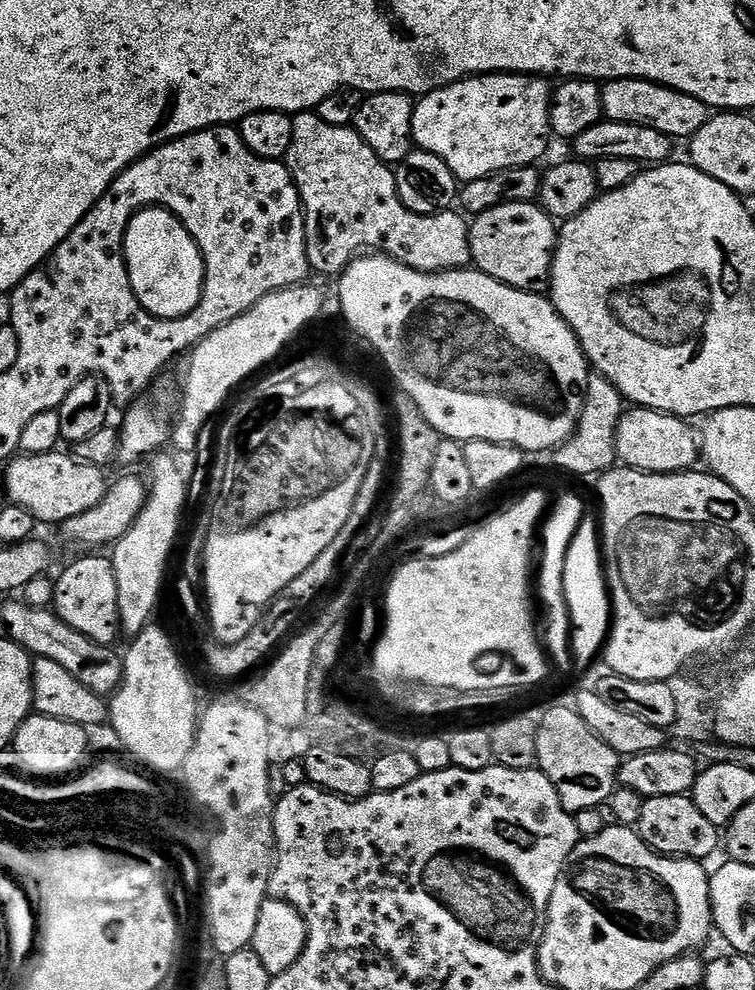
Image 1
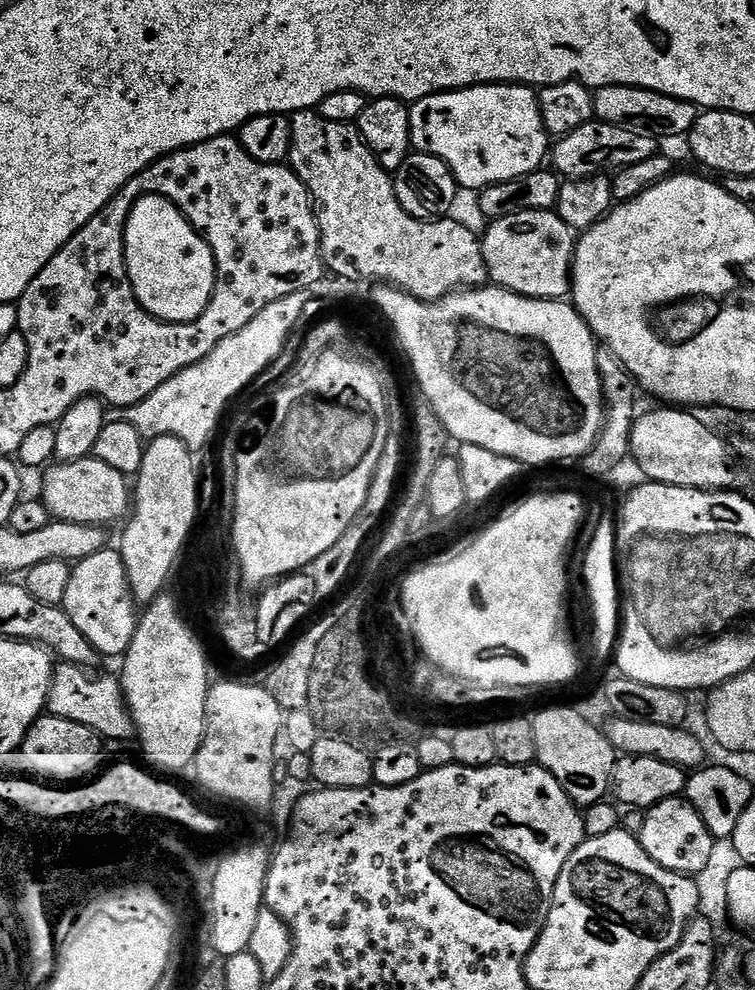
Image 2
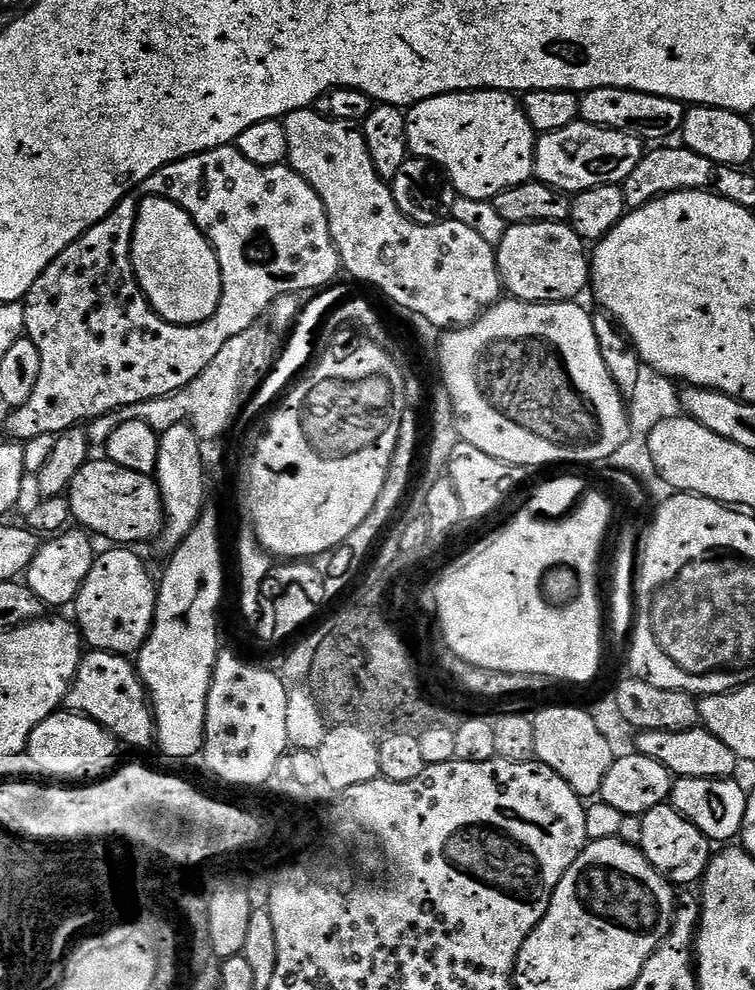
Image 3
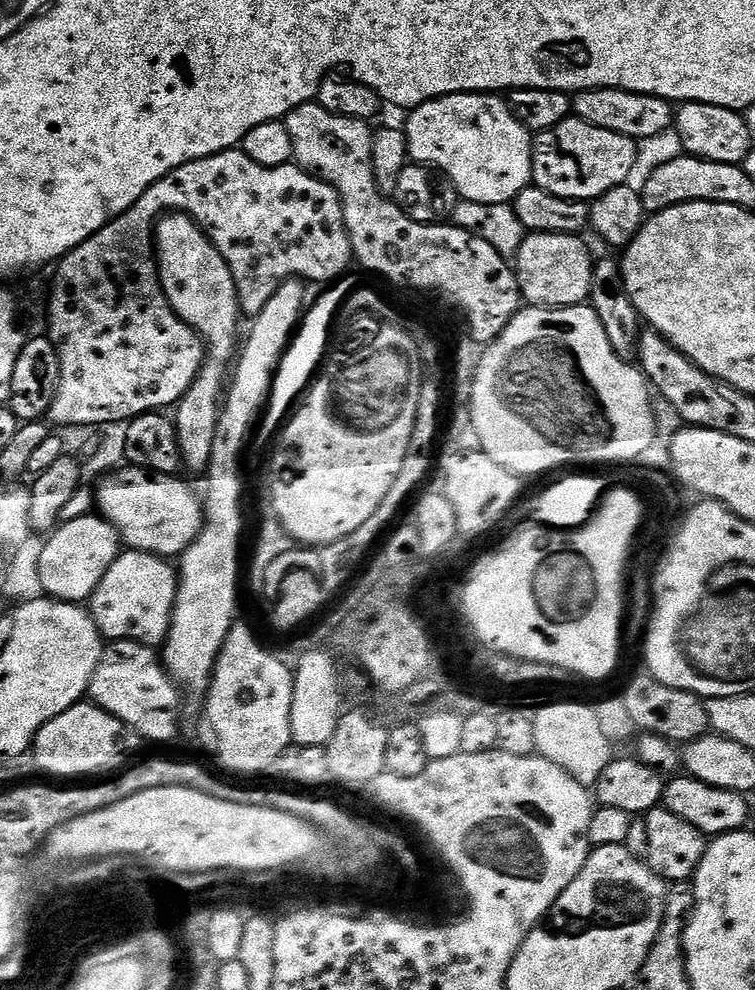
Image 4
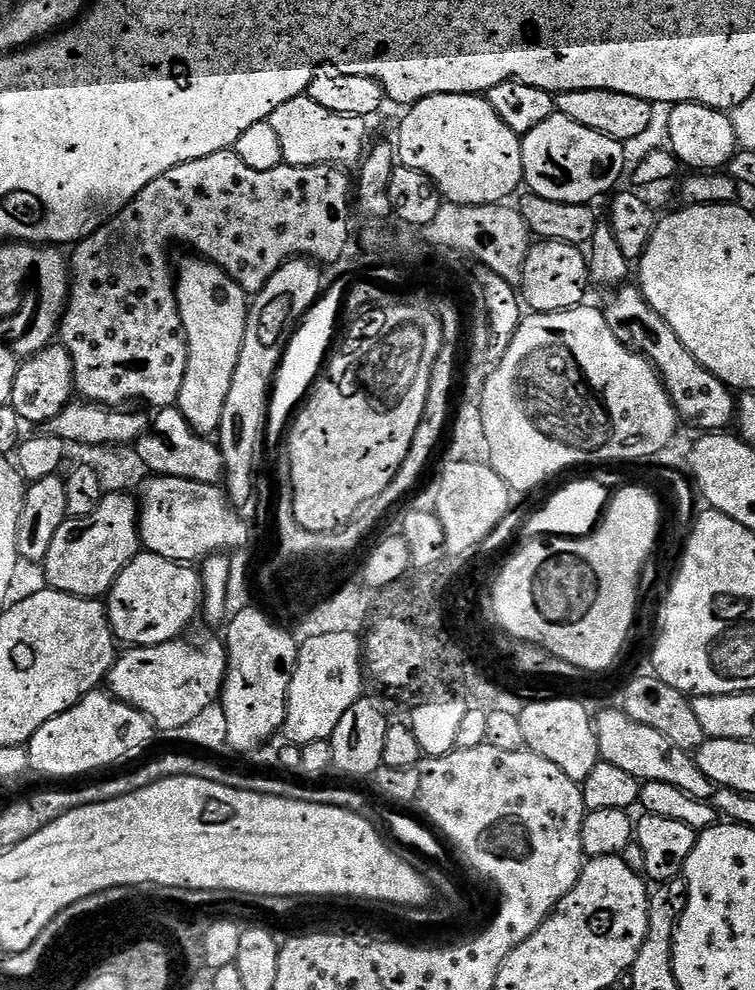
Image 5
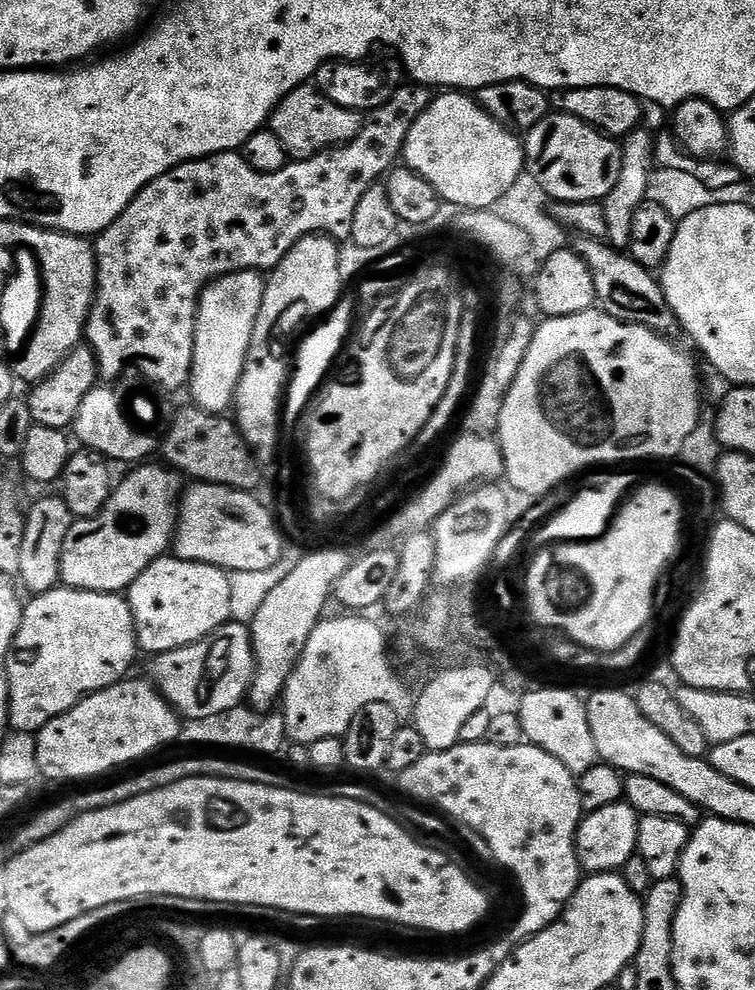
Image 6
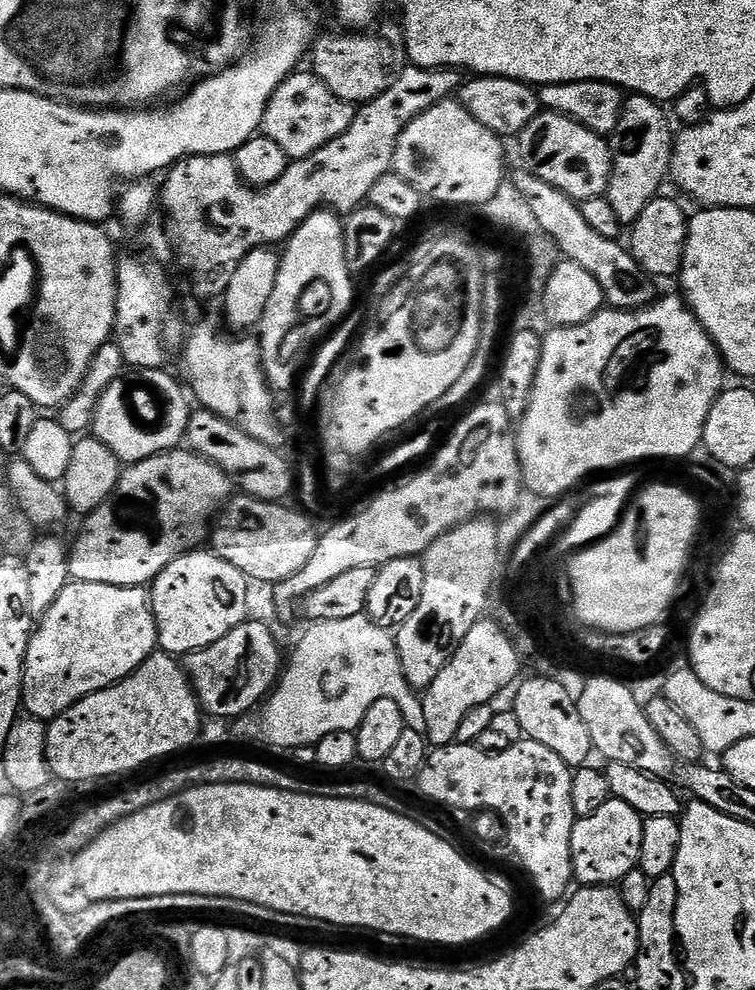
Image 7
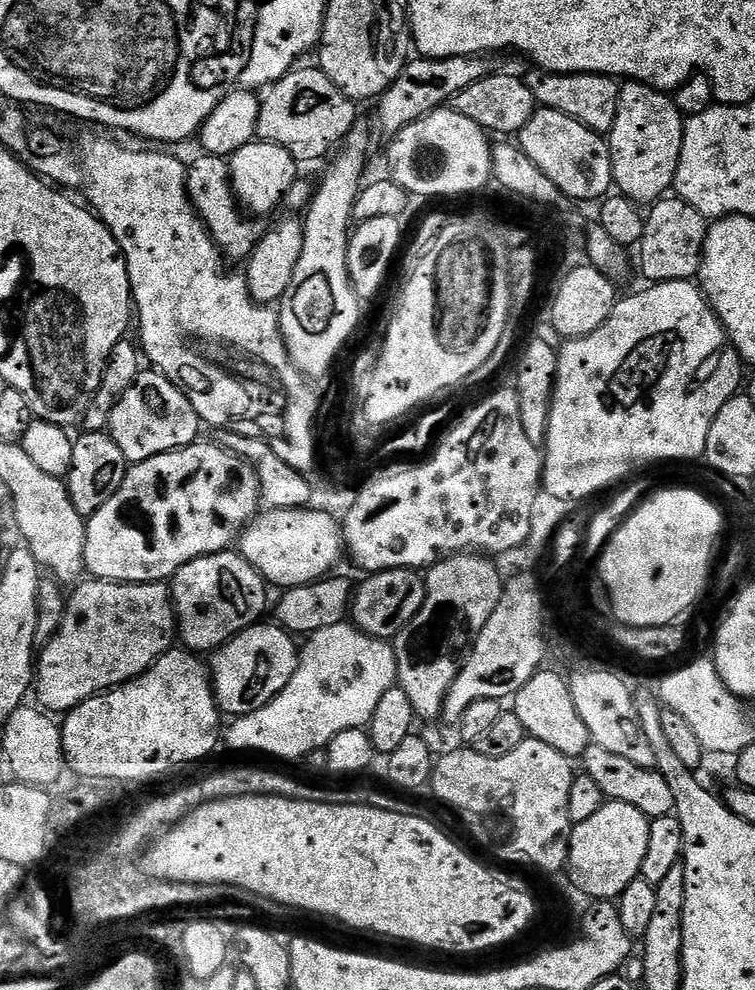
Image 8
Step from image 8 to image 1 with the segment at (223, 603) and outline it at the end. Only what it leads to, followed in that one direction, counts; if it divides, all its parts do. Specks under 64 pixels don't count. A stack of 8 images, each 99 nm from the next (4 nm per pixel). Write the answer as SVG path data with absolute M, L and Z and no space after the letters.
M84 554L81 560L76 560L60 577L55 577L56 598L54 611L78 634L90 638L95 644L115 645L116 636L121 635L120 615L118 614L118 582L114 578L114 566L111 559L104 554Z

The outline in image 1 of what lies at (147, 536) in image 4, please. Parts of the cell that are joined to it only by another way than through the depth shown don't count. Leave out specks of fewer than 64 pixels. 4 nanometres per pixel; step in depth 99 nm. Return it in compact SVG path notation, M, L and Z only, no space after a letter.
M63 450L33 456L17 455L8 461L3 472L7 499L30 510L30 514L34 514L41 525L59 526L74 518L74 514L86 514L86 510L98 506L98 502L102 502L102 498L108 493L109 481L104 480L105 469L93 464L83 464L75 455L68 453L67 456Z

